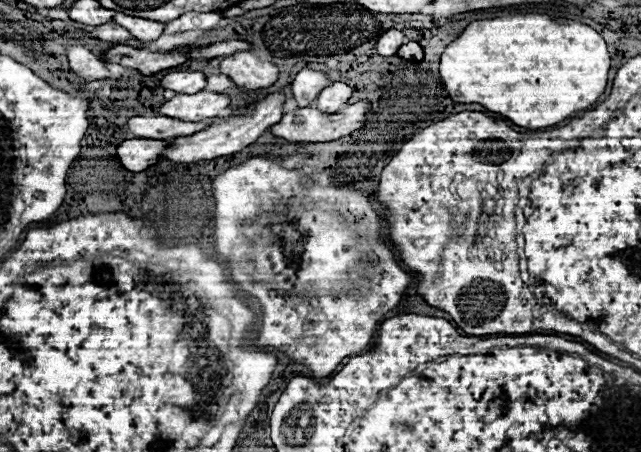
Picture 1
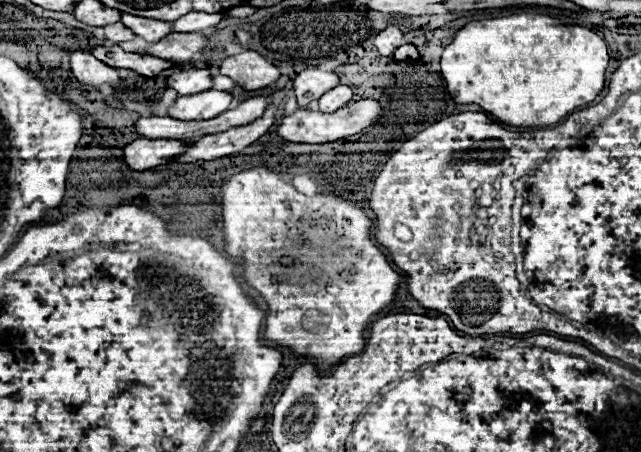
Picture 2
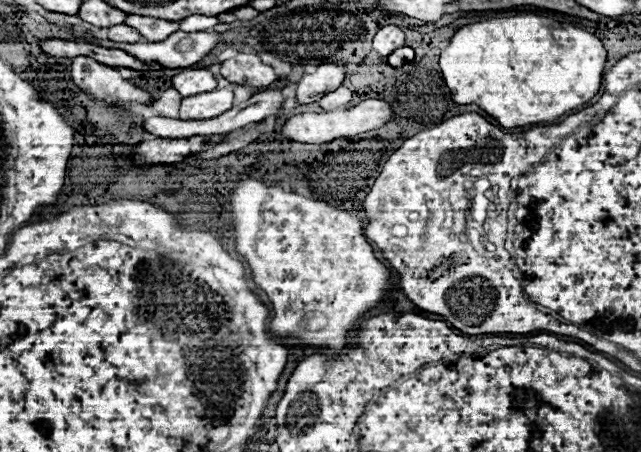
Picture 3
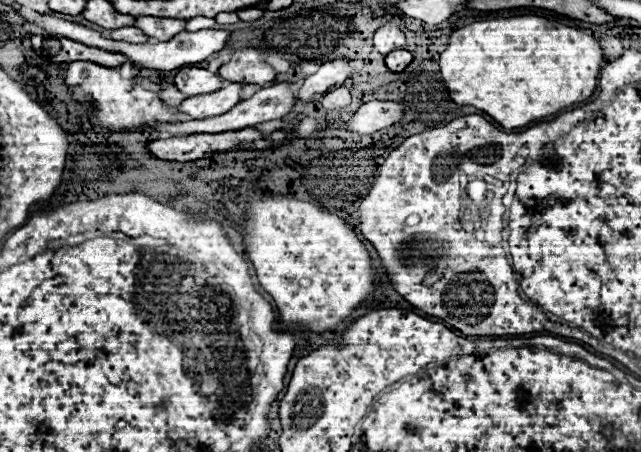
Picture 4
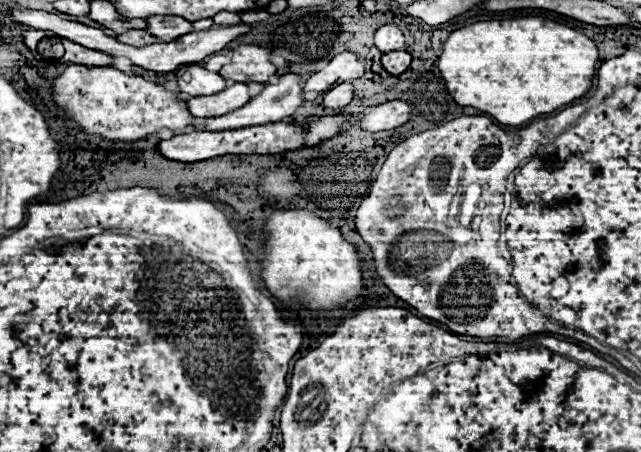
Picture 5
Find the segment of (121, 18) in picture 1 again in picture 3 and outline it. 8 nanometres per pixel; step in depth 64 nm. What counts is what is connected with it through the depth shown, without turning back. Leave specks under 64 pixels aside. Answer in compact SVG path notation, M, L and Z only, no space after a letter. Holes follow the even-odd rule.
M128 14L124 24L136 28L140 32L140 36L150 40L150 42L166 40L166 36L170 36L172 32L178 30L178 22L168 22L168 20L160 20L160 18L148 18L148 16L136 16L136 14Z

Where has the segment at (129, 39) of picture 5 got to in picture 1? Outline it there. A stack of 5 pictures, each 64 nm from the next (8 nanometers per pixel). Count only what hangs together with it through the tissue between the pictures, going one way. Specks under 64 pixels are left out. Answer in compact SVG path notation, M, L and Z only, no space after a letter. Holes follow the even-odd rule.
M114 22L100 24L100 26L96 26L96 28L94 28L94 32L96 32L96 38L98 38L98 40L102 40L102 42L124 44L124 42L130 38L130 34L128 34L122 26L118 26L118 24L114 24Z

